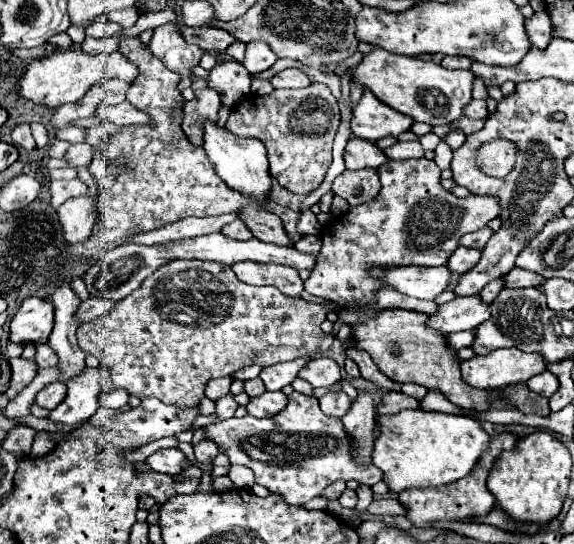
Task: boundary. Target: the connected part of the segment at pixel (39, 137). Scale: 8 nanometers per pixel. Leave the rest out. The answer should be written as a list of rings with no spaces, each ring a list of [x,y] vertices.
[[[33,123],[31,125],[31,131],[33,131],[33,137],[35,137],[35,143],[37,147],[45,147],[49,143],[49,137],[47,137],[47,131],[41,123]]]

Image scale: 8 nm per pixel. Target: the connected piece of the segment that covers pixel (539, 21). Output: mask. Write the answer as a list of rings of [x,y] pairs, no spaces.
[[[545,11],[533,13],[529,19],[525,19],[525,33],[527,33],[531,45],[535,45],[537,49],[545,49],[545,45],[549,45],[549,41],[551,41],[549,15]]]

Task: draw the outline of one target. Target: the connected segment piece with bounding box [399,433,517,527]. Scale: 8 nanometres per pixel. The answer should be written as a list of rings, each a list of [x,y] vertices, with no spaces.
[[[501,433],[501,435],[493,435],[489,449],[483,453],[483,457],[479,457],[477,465],[473,467],[473,473],[469,473],[469,477],[449,483],[449,485],[441,485],[437,489],[421,489],[421,487],[411,487],[399,493],[399,501],[401,505],[407,507],[407,517],[417,525],[417,527],[431,527],[433,521],[437,519],[447,519],[447,521],[461,521],[463,517],[477,517],[477,515],[485,515],[489,513],[489,509],[493,509],[495,505],[495,497],[493,493],[485,487],[489,469],[493,467],[495,459],[499,457],[501,451],[505,449],[513,449],[515,447],[517,437],[513,433]]]

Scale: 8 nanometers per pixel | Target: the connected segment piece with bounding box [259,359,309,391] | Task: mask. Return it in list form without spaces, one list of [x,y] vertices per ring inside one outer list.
[[[301,359],[301,361],[289,361],[289,363],[281,363],[281,365],[271,365],[271,367],[263,367],[261,369],[261,379],[265,383],[267,391],[281,391],[285,385],[289,385],[301,367],[307,365],[309,359]]]

